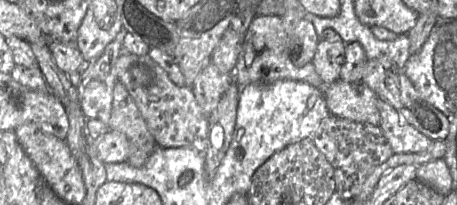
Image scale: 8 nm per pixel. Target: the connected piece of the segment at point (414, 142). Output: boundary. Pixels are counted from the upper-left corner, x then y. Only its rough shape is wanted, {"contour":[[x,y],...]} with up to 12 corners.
{"contour":[[379,99],[379,127],[394,154],[420,153],[433,141]]}

